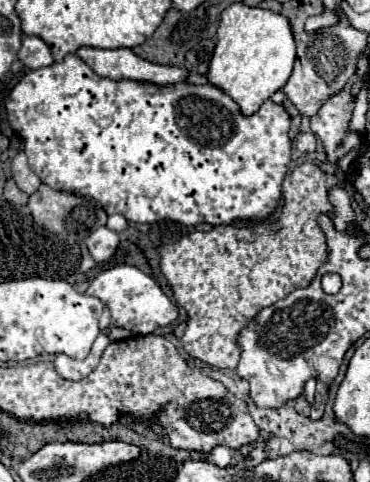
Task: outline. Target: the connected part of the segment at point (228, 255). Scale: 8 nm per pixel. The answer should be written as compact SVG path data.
M316 163L296 165L284 179L284 207L278 221L260 221L252 227L220 225L212 231L194 231L176 243L160 247L160 267L178 305L188 313L182 347L196 359L236 369L240 361L240 331L268 305L300 287L308 287L320 265L328 261L326 237L318 225L320 213L330 213L328 193L344 181L324 173Z

